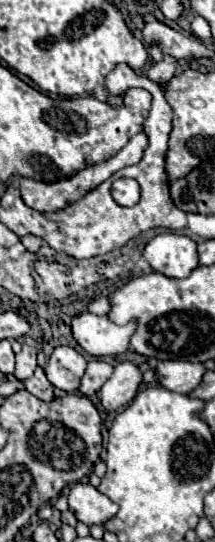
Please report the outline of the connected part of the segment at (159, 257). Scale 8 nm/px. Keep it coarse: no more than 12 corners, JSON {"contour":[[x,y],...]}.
{"contour":[[156,235],[144,249],[150,267],[188,277],[198,267],[186,235]]}

